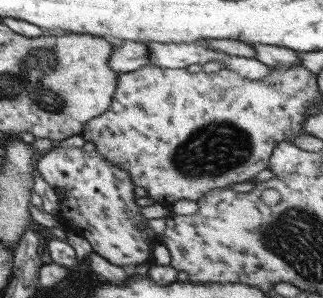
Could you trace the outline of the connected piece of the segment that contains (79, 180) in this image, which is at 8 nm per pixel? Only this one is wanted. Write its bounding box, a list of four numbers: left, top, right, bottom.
[36,147,154,270]

